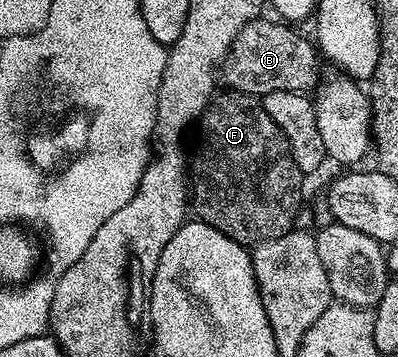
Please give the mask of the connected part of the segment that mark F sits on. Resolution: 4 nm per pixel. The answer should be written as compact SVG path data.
M222 89L210 100L208 108L210 109L210 115L206 115L206 124L201 127L202 139L200 140L200 145L193 148L192 162L188 167L188 195L192 200L193 214L195 211L195 213L198 214L195 216L197 216L201 222L212 225L216 229L220 229L220 233L232 237L232 241L236 241L243 245L257 245L295 230L296 223L294 223L294 218L297 217L298 210L302 207L302 179L304 179L304 173L296 165L296 161L290 152L288 141L280 129L280 125L276 125L276 121L272 121L272 117L268 117L268 113L264 109L261 98L256 95L245 95L239 91Z

